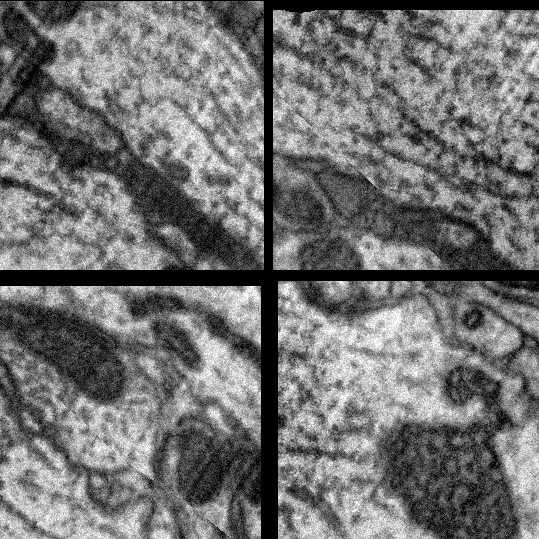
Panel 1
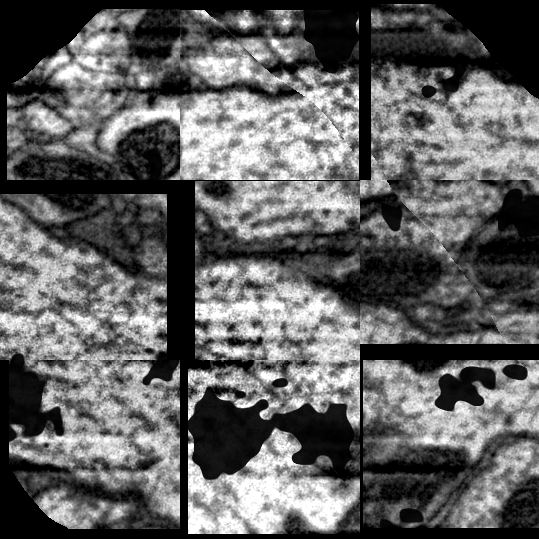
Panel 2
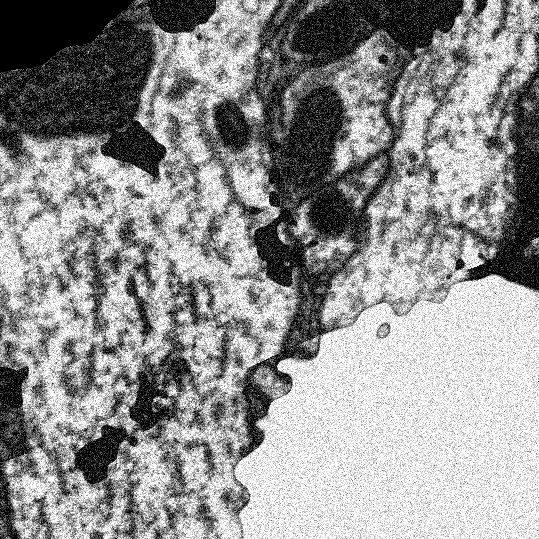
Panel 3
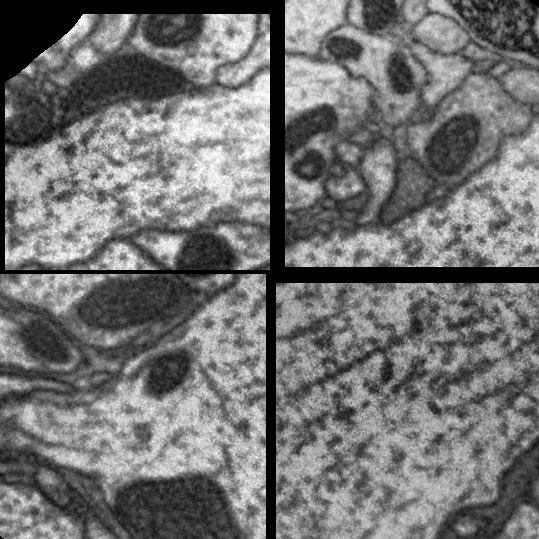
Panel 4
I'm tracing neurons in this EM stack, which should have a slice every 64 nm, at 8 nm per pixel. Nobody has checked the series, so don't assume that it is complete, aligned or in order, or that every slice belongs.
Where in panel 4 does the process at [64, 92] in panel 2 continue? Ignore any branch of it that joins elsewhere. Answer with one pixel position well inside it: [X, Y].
[441, 34]

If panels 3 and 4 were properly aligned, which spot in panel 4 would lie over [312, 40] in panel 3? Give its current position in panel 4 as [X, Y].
[50, 344]

